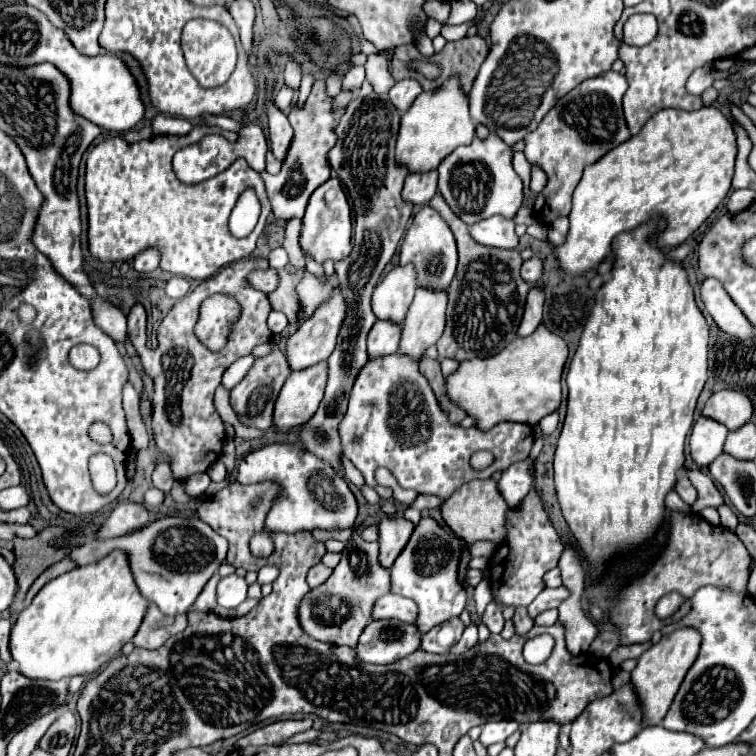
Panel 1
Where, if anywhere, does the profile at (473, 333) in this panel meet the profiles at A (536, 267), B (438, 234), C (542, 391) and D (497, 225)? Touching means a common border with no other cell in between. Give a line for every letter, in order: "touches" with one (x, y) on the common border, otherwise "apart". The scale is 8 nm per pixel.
A: touches (522, 276)
B: touches (452, 235)
C: touches (489, 355)
D: touches (489, 245)

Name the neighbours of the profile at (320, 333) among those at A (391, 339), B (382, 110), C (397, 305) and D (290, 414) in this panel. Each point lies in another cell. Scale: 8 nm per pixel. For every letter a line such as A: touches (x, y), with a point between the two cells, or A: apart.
A: apart
B: touches (342, 320)
C: apart
D: touches (310, 365)

